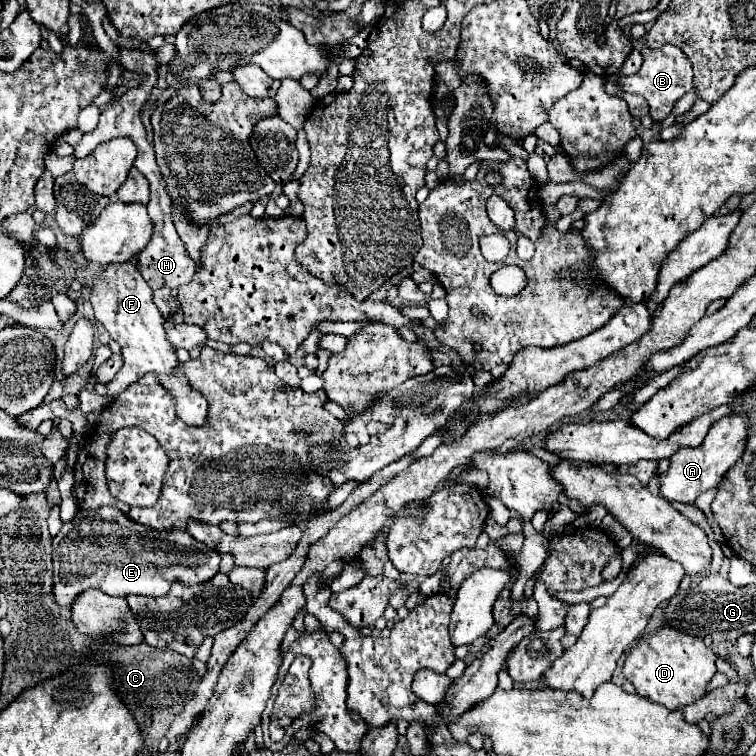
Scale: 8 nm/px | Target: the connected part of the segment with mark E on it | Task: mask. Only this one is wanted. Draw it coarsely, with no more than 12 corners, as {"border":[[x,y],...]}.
{"border":[[108,506],[52,540],[54,600],[164,596],[220,554]]}

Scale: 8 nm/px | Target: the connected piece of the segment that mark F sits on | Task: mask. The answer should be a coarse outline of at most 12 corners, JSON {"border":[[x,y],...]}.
{"border":[[136,258],[110,264],[90,300],[122,346],[106,384],[118,396],[152,372],[176,416],[206,426],[208,400],[190,388]]}

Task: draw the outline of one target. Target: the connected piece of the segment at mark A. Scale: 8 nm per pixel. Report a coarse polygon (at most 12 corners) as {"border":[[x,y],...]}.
{"border":[[744,416],[718,420],[700,448],[680,448],[660,496],[692,504],[716,488],[748,440]]}

